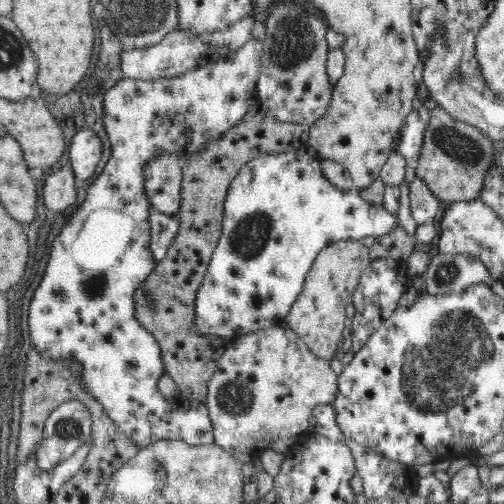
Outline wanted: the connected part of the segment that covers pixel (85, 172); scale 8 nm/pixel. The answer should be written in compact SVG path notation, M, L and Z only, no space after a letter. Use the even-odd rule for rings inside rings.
M80 130L70 140L67 152L74 178L81 184L96 174L96 168L102 160L104 144L94 130Z

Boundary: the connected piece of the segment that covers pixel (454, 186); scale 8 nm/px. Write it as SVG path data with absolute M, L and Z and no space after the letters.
M440 105L430 112L428 128L425 128L419 150L417 177L426 183L436 199L449 204L468 202L481 198L481 188L489 170L497 163L492 138L477 126L452 118Z

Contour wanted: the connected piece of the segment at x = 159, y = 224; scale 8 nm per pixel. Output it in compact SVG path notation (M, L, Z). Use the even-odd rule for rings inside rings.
M150 210L150 252L155 261L166 258L174 236L178 234L178 217Z

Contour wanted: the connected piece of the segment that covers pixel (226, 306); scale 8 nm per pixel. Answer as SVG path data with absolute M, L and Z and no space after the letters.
M303 147L298 148L296 151L258 155L238 170L238 174L230 183L225 199L219 241L211 254L206 274L204 274L201 285L196 292L194 302L194 328L198 329L198 333L202 333L202 336L220 337L220 339L230 343L245 334L284 325L284 318L286 318L286 314L290 312L292 304L294 304L298 296L300 296L306 275L312 268L314 259L318 256L322 248L330 245L331 242L342 239L360 240L365 236L379 237L392 232L394 227L398 227L397 216L388 213L388 209L385 206L378 204L371 207L371 205L367 201L364 201L362 196L354 190L342 191L332 185L330 181L326 180L326 175L322 172L321 161L322 158L318 156L316 149Z

